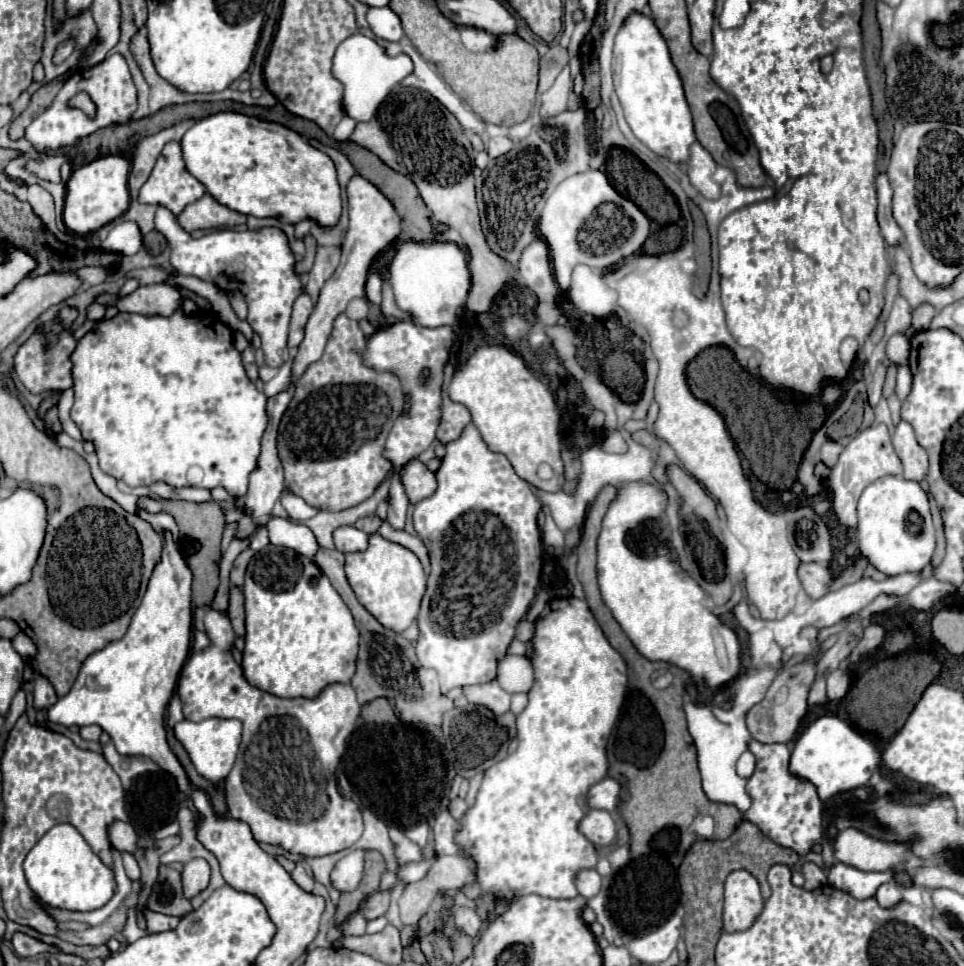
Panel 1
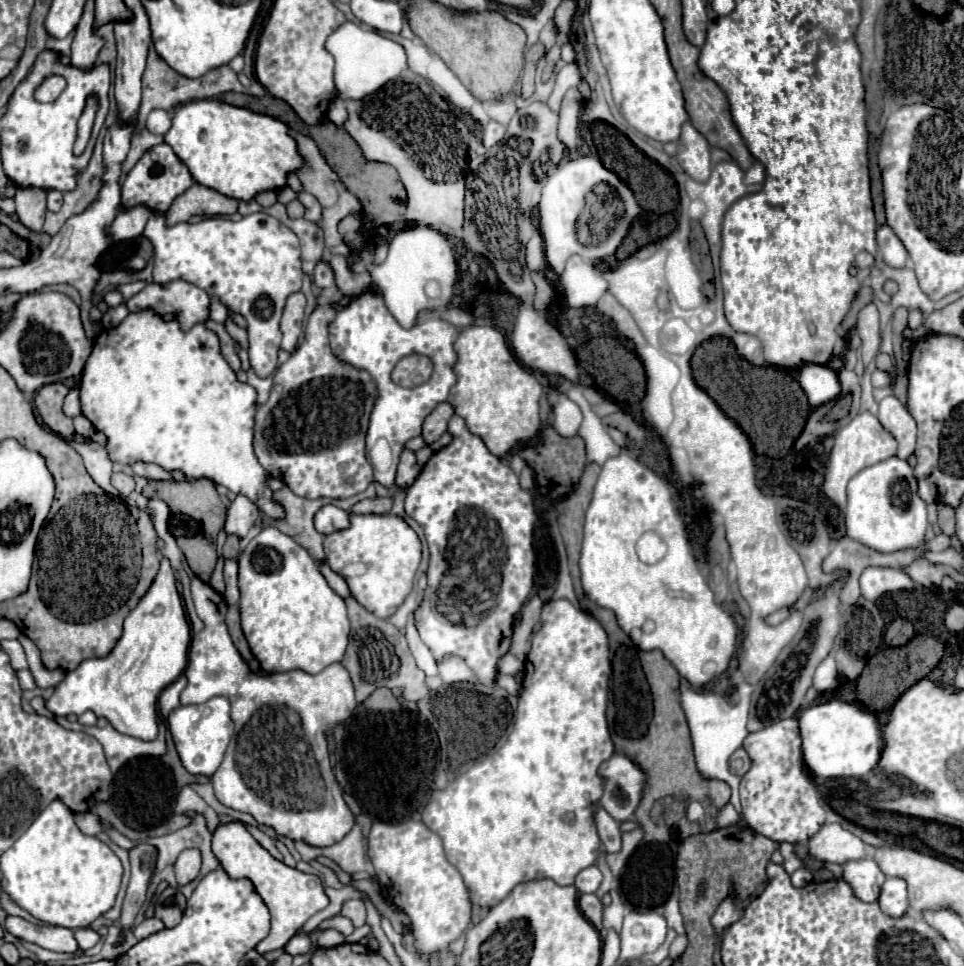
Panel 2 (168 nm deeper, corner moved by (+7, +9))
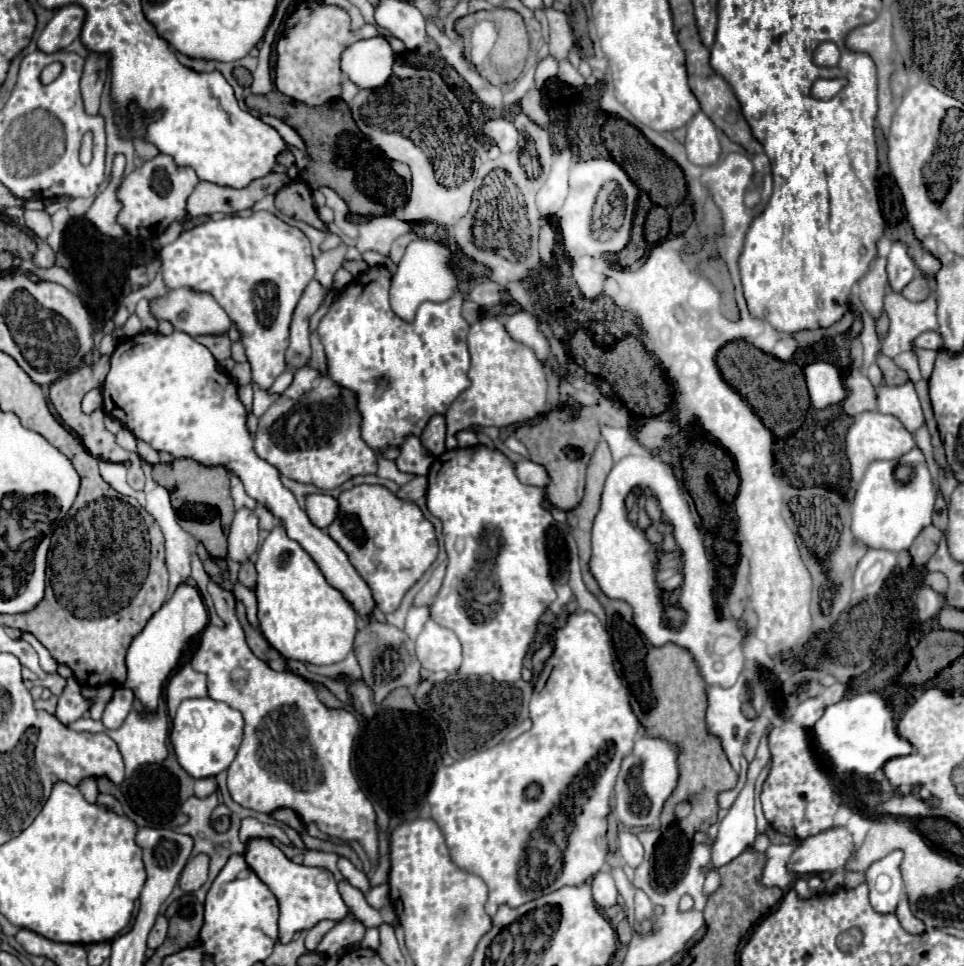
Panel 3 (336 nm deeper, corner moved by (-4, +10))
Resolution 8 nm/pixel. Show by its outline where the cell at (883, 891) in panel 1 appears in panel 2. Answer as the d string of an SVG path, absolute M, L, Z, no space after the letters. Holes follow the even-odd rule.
M887 879L881 887L879 907L891 917L901 917L907 911L907 887L903 879Z

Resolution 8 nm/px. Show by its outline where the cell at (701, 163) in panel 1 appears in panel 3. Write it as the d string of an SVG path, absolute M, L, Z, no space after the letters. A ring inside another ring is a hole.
M696 112L692 122L688 122L688 132L684 140L690 162L698 166L716 164L720 158L720 140L716 126L704 112Z

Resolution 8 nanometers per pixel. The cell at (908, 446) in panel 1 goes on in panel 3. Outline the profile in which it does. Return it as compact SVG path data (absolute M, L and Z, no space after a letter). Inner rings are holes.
M910 380L898 386L878 386L878 412L896 416L910 432L916 432L924 424L920 400Z

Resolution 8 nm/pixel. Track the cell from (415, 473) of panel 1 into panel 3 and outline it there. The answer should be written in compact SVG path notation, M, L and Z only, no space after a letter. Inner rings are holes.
M408 436L404 442L398 446L400 454L396 458L396 466L400 472L410 472L410 474L428 474L434 458L424 450L420 444L418 436Z

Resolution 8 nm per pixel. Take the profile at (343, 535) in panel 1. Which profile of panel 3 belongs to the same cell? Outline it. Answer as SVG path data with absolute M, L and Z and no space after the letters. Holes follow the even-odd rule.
M308 494L306 496L306 514L310 522L318 528L328 528L336 518L338 502L328 494Z

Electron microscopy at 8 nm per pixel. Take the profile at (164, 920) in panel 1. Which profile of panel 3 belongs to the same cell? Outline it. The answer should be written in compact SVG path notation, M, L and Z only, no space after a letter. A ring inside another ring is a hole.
M158 916L154 928L152 928L150 934L148 934L148 948L156 950L156 948L164 942L164 938L166 938L166 930L168 930L168 920L166 920L164 916Z

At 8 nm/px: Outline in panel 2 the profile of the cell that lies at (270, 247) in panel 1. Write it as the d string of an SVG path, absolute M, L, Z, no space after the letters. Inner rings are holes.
M157 211L149 217L143 235L151 239L154 247L153 282L169 283L175 279L189 281L205 289L209 295L217 295L225 307L233 309L235 313L241 313L249 323L247 333L249 333L251 367L259 377L271 375L277 369L277 353L281 343L281 331L279 331L281 313L287 297L301 289L301 279L303 279L297 235L267 213L253 213L236 220L230 216L212 216L205 217L195 225L177 223L169 227L165 223L165 215L157 215Z

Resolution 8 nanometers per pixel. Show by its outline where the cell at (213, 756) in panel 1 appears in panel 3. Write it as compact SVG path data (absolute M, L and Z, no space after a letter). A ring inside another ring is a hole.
M186 698L176 718L172 718L170 742L178 764L192 776L192 778L210 778L226 770L242 742L242 728L244 720L242 714L230 708L226 702L218 702L212 698Z

